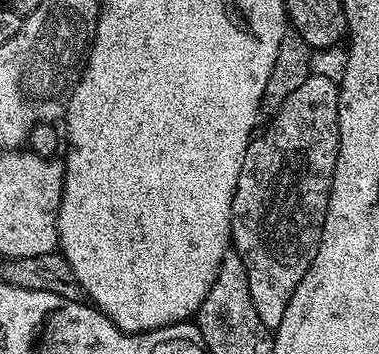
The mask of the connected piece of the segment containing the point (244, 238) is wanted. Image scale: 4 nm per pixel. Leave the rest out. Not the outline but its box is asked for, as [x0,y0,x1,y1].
[230,74,339,332]

